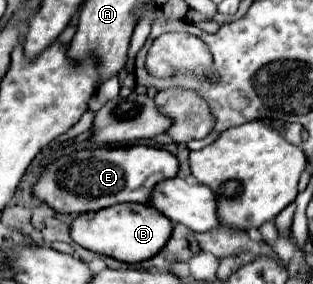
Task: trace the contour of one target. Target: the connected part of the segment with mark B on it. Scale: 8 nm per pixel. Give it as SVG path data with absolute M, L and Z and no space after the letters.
M115 204L105 210L87 212L75 218L71 236L87 250L113 256L121 262L135 264L153 258L171 238L173 222L149 204Z

